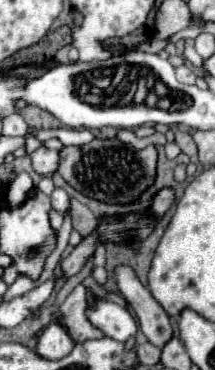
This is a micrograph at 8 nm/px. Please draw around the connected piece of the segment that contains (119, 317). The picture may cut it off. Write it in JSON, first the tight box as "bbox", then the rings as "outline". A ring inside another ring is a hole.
{"bbox":[86,298,138,342],"outline":[[[96,298],[96,306],[92,310],[86,310],[86,314],[96,328],[100,328],[106,336],[118,342],[126,342],[138,332],[136,320],[130,314],[130,310],[104,298]]]}

